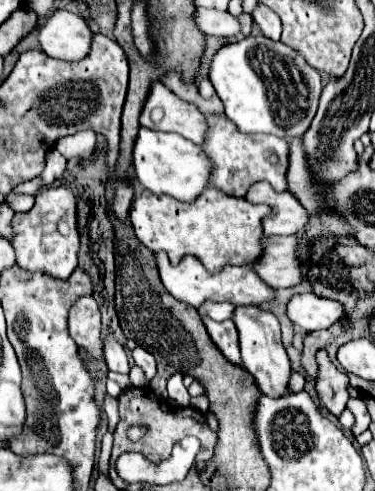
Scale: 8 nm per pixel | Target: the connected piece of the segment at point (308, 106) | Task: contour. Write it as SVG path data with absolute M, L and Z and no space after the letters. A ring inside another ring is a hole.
M251 35L239 43L221 47L211 61L209 79L225 105L225 115L243 133L265 133L281 139L301 137L309 129L323 89L319 71L311 69L295 49L285 47L283 41L273 41L263 35L259 37ZM311 75L313 87L309 79ZM269 79L273 79L273 107L267 95ZM287 91L289 103L285 95Z

